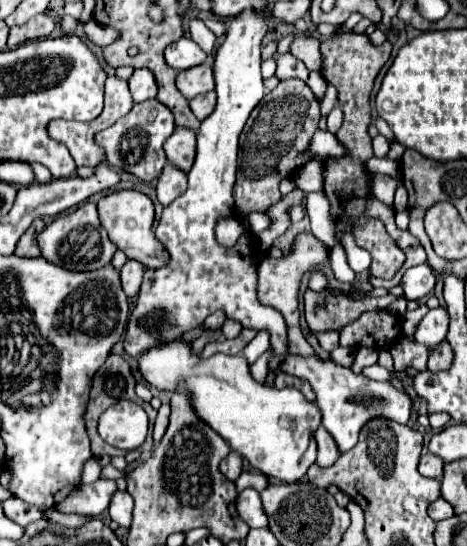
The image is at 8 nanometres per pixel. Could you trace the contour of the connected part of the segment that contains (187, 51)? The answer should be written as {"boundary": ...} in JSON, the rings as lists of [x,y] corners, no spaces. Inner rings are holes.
{"boundary":[[[181,37],[179,41],[171,43],[165,49],[165,59],[167,59],[167,65],[179,73],[179,71],[185,71],[189,67],[201,65],[207,59],[207,55],[201,51],[201,47],[193,39]]]}

